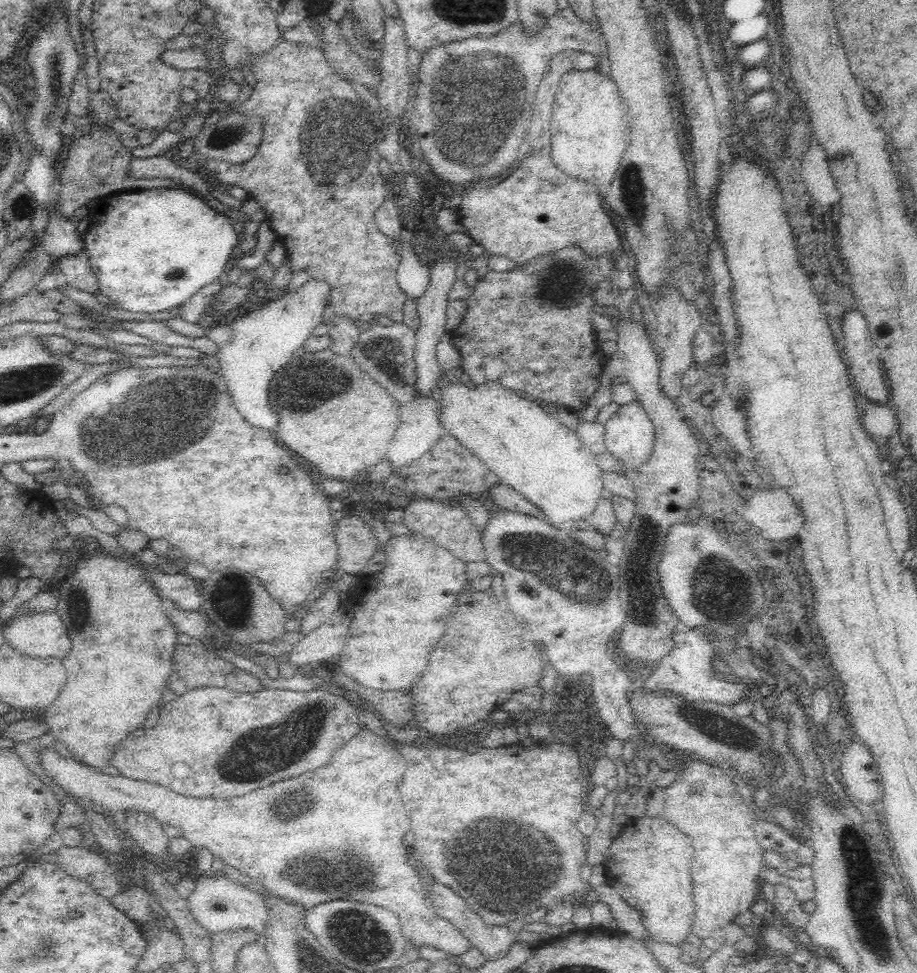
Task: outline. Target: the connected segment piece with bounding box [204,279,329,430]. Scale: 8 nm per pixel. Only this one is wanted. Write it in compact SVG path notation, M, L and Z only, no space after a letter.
M311 279L300 290L284 292L277 300L268 302L259 310L248 313L231 324L214 324L204 329L204 336L218 346L218 374L227 382L232 402L240 415L251 426L276 430L280 416L269 405L269 384L272 377L301 352L308 337L322 323L324 306L328 302L329 285L320 279Z

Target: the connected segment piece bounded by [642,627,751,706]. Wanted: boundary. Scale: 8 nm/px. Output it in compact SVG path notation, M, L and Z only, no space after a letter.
M681 627L676 631L674 641L676 648L672 650L672 654L668 654L660 662L660 668L656 668L644 677L642 690L653 692L653 694L654 692L665 692L665 694L670 692L691 702L702 700L730 706L751 695L748 686L732 684L732 682L721 680L716 675L713 666L715 651L703 630L688 630Z

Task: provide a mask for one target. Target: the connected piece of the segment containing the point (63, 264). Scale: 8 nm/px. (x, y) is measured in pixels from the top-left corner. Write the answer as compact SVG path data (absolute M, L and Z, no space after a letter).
M82 248L78 254L68 254L59 257L58 266L66 277L65 285L86 292L98 292L99 285L94 272L91 270L88 251Z

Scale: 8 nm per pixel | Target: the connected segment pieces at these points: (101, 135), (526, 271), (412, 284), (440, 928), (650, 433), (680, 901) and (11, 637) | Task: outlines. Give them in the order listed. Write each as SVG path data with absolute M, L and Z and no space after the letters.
M101 87L98 90L89 93L90 102L88 102L88 114L86 114L86 117L90 118L89 130L92 130L91 133L81 133L84 136L71 139L68 155L62 159L58 167L58 178L61 183L61 185L56 186L58 189L58 213L62 217L66 217L66 219L73 218L75 210L85 206L90 199L102 198L112 192L170 188L189 190L191 194L206 202L207 206L214 208L219 214L224 214L230 222L238 219L243 226L243 233L254 235L258 232L259 222L244 218L246 215L241 211L225 206L210 195L202 196L199 190L195 190L191 186L186 187L182 182L176 183L176 180L170 178L138 179L130 177L127 174L127 168L134 158L133 150L124 146L124 143L121 142L121 134L115 132L111 126L111 122L118 118L117 108L111 94L102 90Z
M568 244L566 248L534 258L528 263L517 265L516 268L508 271L488 271L479 278L473 288L472 295L464 300L464 318L460 320L457 328L450 332L452 341L457 343L459 355L461 356L461 368L468 374L471 384L500 384L542 405L549 405L553 410L557 407L564 407L567 410L574 411L585 407L595 390L600 388L601 373L604 372L607 358L599 348L597 336L595 335L596 330L591 323L591 314L594 313L596 302L592 299L592 291L598 287L605 286L606 278L608 278L607 268L603 261L600 260L600 256L590 256L576 244Z
M401 246L401 259L397 268L397 283L410 299L420 299L430 282L430 269L422 264L410 246Z
M366 729L360 732L358 737L352 738L344 748L336 750L334 756L332 756L332 762L330 762L328 766L324 766L324 768L320 768L320 770L316 770L316 772L310 772L308 776L298 776L296 780L282 780L282 782L276 782L276 784L272 784L272 786L268 786L268 788L258 788L256 792L250 792L248 796L240 796L240 798L236 798L236 800L190 798L176 794L176 792L170 789L149 782L137 781L124 776L113 776L98 772L90 767L81 765L70 757L62 757L53 748L49 748L48 746L42 746L43 748L37 751L37 756L39 756L42 770L46 773L47 782L53 781L68 793L68 798L72 798L74 802L81 802L86 808L93 804L98 804L104 808L108 814L126 811L144 812L144 814L154 817L154 819L161 824L165 823L179 830L181 836L192 843L193 851L197 847L208 850L208 852L212 853L212 856L220 857L226 866L233 866L246 878L249 878L250 881L262 884L262 886L264 886L268 892L271 892L272 895L284 899L296 900L304 908L337 899L356 900L358 902L372 903L374 906L382 906L390 910L390 912L399 919L399 922L404 929L403 935L411 940L411 947L432 946L432 948L438 948L438 950L444 950L444 952L450 954L460 955L462 952L470 948L471 942L464 938L462 933L460 933L452 923L439 918L436 915L436 912L433 911L430 900L428 899L426 878L419 871L419 868L410 867L410 862L412 861L413 856L412 854L406 854L406 850L404 850L404 836L406 836L406 832L410 830L410 820L408 820L408 816L406 816L406 808L404 808L400 796L394 792L394 790L398 788L398 784L402 782L402 772L400 772L400 768L404 768L404 760L402 760L400 754L396 754L395 750L390 745L390 742L387 743L384 737L382 737L382 744L380 744L378 738L380 738L380 736Z
M638 400L632 401L630 404L622 405L606 422L604 436L606 451L614 455L621 462L622 474L630 480L639 471L640 467L648 464L654 443L654 425L648 419L648 413Z
M663 816L630 819L628 826L612 841L603 865L608 868L608 882L631 908L638 911L638 921L644 925L652 941L666 943L678 948L687 942L691 934L692 921L696 916L696 905L693 903L693 884L691 864L695 856L690 839L668 823Z
M57 612L30 614L9 622L3 637L6 644L31 658L64 659L71 643Z

